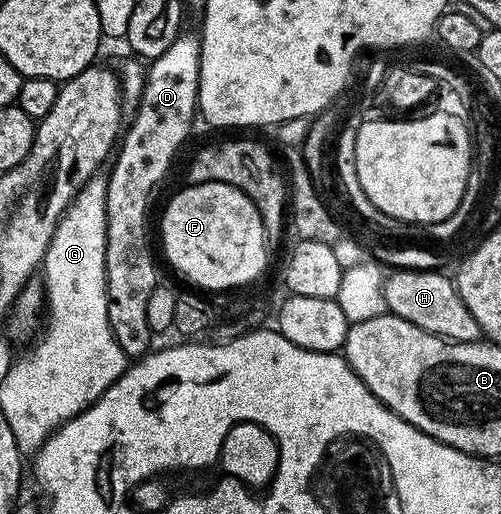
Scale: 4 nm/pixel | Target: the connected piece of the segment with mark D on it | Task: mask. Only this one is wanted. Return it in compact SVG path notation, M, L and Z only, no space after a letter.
M183 30L164 54L149 61L142 81L138 113L131 124L129 121L106 176L108 326L112 326L112 334L128 358L141 358L152 348L148 297L160 283L160 276L154 269L154 256L150 253L150 199L169 174L174 155L189 138L194 116L196 120L201 53L201 35L197 31Z

